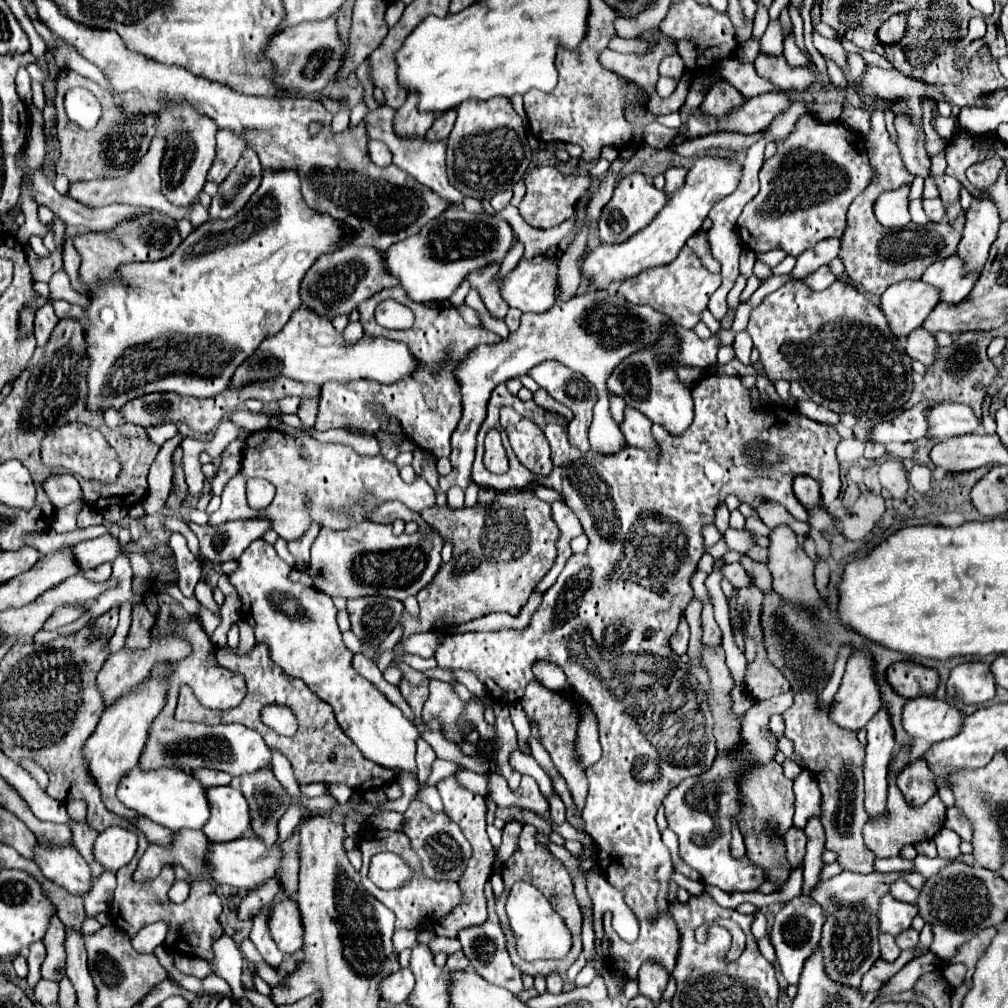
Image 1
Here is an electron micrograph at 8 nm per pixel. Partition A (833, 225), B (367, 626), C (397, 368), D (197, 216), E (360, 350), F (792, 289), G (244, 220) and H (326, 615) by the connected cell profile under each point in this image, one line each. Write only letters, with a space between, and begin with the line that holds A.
A
B
C E
D
F
G
H

